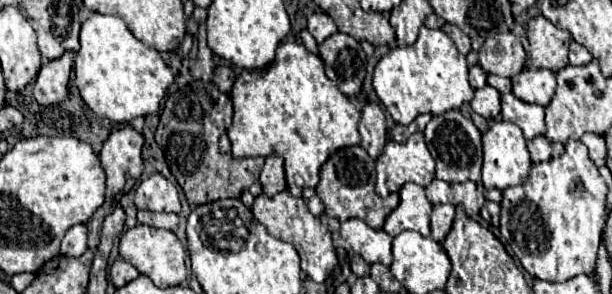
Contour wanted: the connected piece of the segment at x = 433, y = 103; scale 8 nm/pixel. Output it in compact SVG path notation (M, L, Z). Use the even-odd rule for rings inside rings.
M420 27L414 45L396 47L380 59L374 69L372 85L386 111L400 125L412 123L420 113L442 115L444 111L458 109L474 95L474 89L468 83L466 57L444 31L428 27Z

